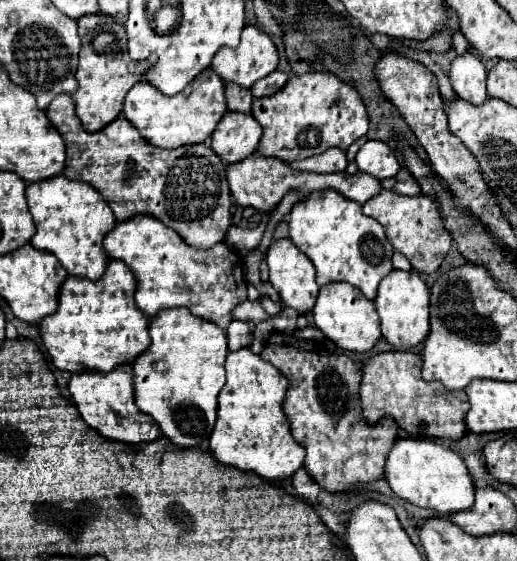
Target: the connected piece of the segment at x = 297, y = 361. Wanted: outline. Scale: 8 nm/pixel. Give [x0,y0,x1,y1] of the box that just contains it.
[261,340,397,492]

